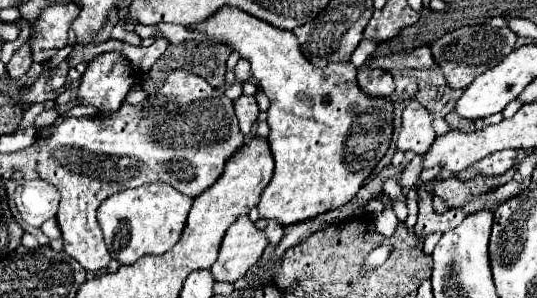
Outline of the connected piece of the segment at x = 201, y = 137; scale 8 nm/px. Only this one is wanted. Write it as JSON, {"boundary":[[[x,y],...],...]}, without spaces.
{"boundary":[[[171,71],[169,73],[169,79],[165,81],[165,85],[157,91],[157,93],[153,93],[153,95],[149,95],[147,99],[145,99],[145,103],[141,103],[141,105],[121,105],[121,109],[117,111],[117,113],[111,113],[111,115],[107,115],[107,117],[65,117],[63,121],[59,121],[59,123],[55,123],[55,125],[51,125],[51,127],[43,127],[41,129],[41,137],[43,137],[43,145],[41,145],[41,149],[39,149],[39,157],[37,157],[37,173],[39,173],[39,177],[43,179],[43,181],[49,181],[49,183],[53,183],[57,189],[59,189],[59,193],[61,193],[61,203],[59,203],[59,211],[57,211],[57,221],[59,221],[59,227],[61,227],[61,233],[63,233],[63,241],[65,241],[65,253],[67,255],[71,255],[73,259],[77,259],[85,269],[89,269],[89,271],[93,271],[93,269],[105,269],[107,267],[107,263],[111,261],[111,255],[109,255],[109,251],[107,251],[107,247],[105,247],[105,241],[103,241],[103,233],[101,233],[101,227],[99,227],[99,221],[97,221],[97,217],[95,217],[95,213],[97,213],[97,207],[107,199],[107,197],[111,197],[111,195],[115,195],[115,193],[119,193],[119,191],[125,191],[125,189],[133,189],[133,187],[139,187],[139,185],[145,185],[145,183],[153,183],[153,181],[165,181],[165,183],[169,183],[171,187],[175,187],[177,191],[181,191],[181,193],[185,193],[187,197],[197,197],[197,195],[201,195],[205,189],[209,189],[221,175],[223,175],[223,169],[225,169],[225,163],[243,147],[243,143],[245,143],[245,139],[243,139],[243,133],[241,133],[241,129],[239,129],[239,121],[237,121],[237,117],[235,117],[235,109],[233,109],[233,101],[231,99],[227,99],[225,97],[225,93],[221,91],[221,89],[217,89],[217,87],[211,87],[203,77],[199,77],[199,75],[195,75],[195,73],[189,73],[189,71]]]}

